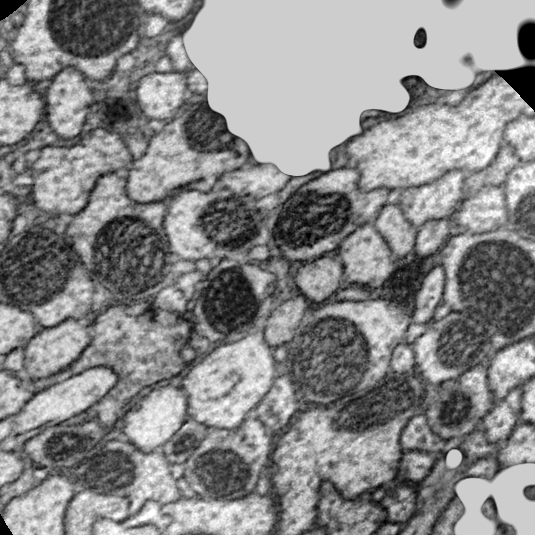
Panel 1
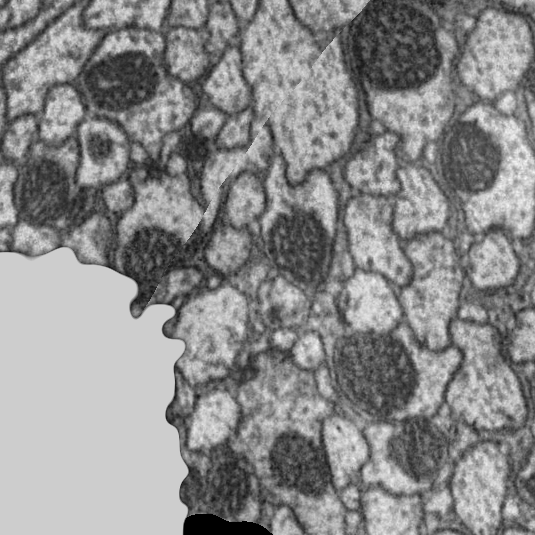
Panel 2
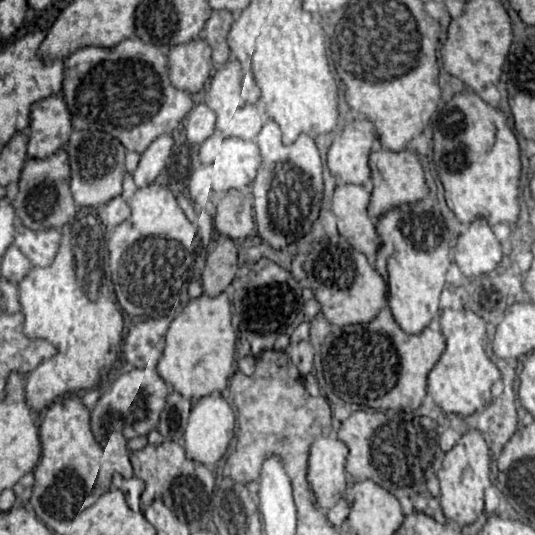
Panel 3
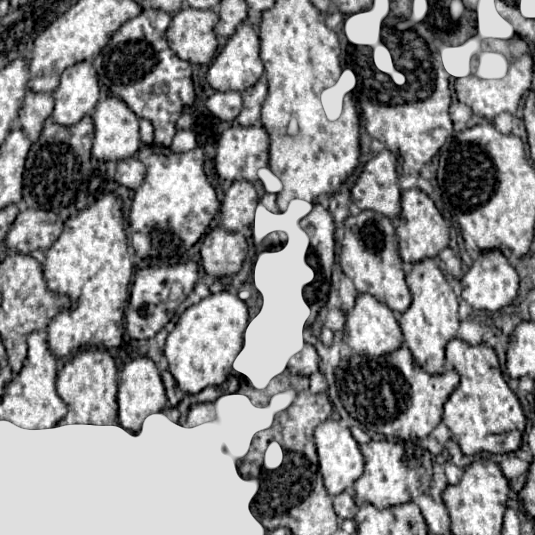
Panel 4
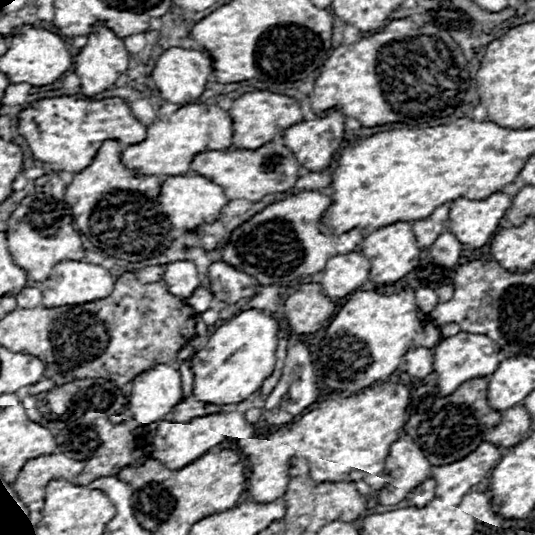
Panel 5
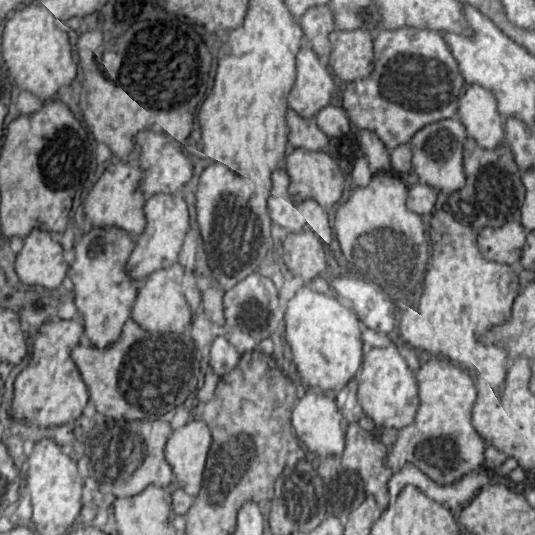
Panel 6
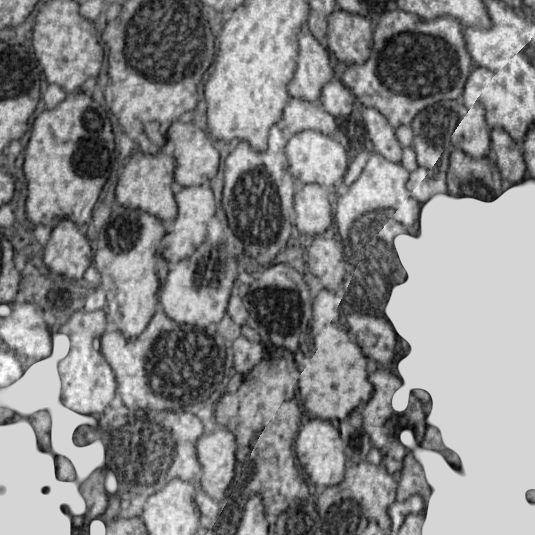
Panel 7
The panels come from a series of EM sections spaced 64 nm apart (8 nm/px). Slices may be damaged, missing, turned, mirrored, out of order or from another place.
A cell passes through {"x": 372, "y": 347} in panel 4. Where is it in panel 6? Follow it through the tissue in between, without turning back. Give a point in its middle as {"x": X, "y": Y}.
{"x": 166, "y": 302}

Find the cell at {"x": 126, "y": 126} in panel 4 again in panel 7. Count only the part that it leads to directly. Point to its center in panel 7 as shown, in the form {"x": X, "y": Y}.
{"x": 439, "y": 132}

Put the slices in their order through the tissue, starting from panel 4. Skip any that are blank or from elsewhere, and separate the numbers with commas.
4, 5, 2, 6, 7, 3, 1

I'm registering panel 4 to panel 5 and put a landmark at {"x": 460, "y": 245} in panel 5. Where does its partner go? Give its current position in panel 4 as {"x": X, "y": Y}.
{"x": 218, "y": 92}

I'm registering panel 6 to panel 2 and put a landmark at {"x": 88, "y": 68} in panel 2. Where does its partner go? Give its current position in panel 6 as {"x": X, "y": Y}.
{"x": 450, "y": 66}

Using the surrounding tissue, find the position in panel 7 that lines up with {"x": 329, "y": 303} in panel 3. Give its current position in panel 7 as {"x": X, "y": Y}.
{"x": 219, "y": 301}

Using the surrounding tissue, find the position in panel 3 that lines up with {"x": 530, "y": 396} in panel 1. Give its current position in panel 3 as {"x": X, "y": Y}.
{"x": 9, "y": 133}

